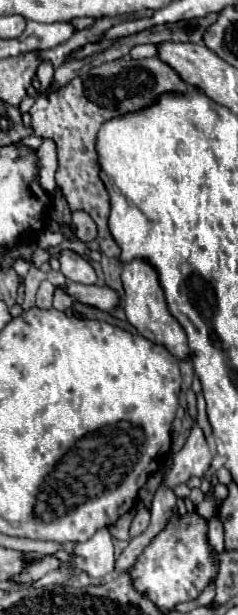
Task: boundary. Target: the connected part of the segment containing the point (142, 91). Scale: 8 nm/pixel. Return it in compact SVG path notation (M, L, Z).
M122 57L110 63L92 67L86 75L74 77L68 85L58 89L44 89L38 93L34 105L30 107L34 135L44 139L54 139L58 145L58 171L56 183L62 189L72 211L86 211L98 225L98 243L104 255L118 257L120 247L114 243L108 229L110 215L110 197L100 179L98 153L96 153L96 135L106 119L126 115L126 111L142 111L150 103L158 101L158 95L164 93L186 93L188 85L178 77L178 73L160 61L158 57L134 61Z

